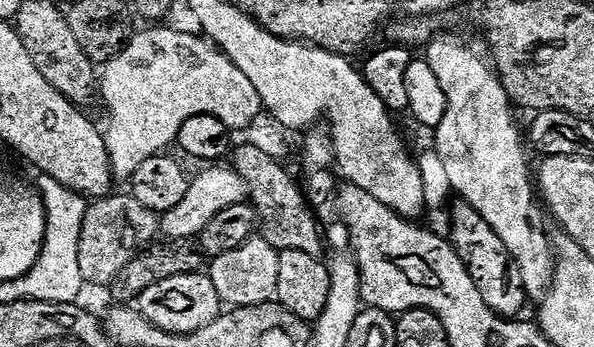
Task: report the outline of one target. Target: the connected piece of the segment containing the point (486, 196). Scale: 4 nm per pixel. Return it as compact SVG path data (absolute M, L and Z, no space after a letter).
M438 34L424 52L424 60L429 63L446 94L446 113L443 114L442 123L435 128L437 135L435 150L443 160L443 166L447 168L454 192L464 203L471 205L471 209L475 209L475 213L479 213L479 217L483 217L483 221L487 221L487 225L495 229L499 241L507 245L507 253L513 258L513 264L521 274L521 285L525 289L526 296L530 300L540 301L548 292L555 262L553 241L550 232L545 232L547 215L539 202L531 167L529 171L522 128L520 131L513 124L515 108L503 89L501 79L497 76L486 48L481 47L476 47L473 43L460 43L449 35Z

